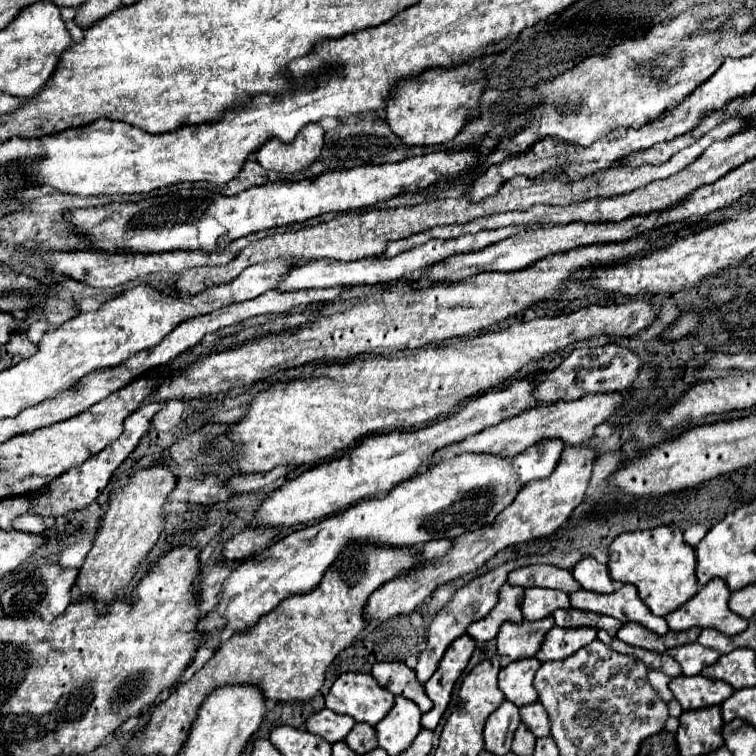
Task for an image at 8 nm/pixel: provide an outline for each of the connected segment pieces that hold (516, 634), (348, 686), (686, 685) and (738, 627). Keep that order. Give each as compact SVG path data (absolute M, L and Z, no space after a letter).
M553 616L539 621L523 621L523 623L503 623L497 633L497 653L501 657L501 667L525 659L535 657L539 651L545 633L555 626Z
M343 673L331 685L325 707L353 717L359 723L377 725L393 707L393 695L367 673Z
M703 675L675 677L669 683L669 689L673 691L675 699L681 703L683 711L721 705L727 697L733 695L731 685L727 685L723 681L711 681Z
M709 581L703 585L695 597L691 597L685 605L681 605L677 611L669 613L665 617L671 631L687 631L691 627L701 629L717 629L725 635L735 635L747 629L747 623L743 617L735 615L727 601L731 597L731 591L727 589L725 581Z

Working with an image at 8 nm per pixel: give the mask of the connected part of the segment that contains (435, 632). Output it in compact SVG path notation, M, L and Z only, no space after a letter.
M551 551L547 555L533 555L533 557L521 557L521 559L515 559L515 561L509 561L509 563L503 563L499 565L497 569L485 573L485 575L479 575L475 579L471 579L467 585L463 585L461 589L457 589L457 593L453 595L453 599L435 615L435 619L431 621L431 627L429 627L429 641L427 641L427 649L420 653L418 656L418 662L415 668L417 673L417 679L419 683L425 683L427 679L431 679L431 675L435 673L445 649L465 633L467 625L471 625L473 621L479 621L483 619L497 603L497 591L501 585L507 583L507 575L513 571L513 569L519 569L519 567L525 567L525 565L539 565L539 563L547 563L547 565L555 565L555 567L561 567L561 569L573 569L579 561L583 559L583 555L579 551L569 551L569 553L563 553L563 551Z

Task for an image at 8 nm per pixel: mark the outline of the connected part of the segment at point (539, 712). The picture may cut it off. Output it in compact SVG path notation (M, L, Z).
M539 701L521 707L521 721L533 731L535 737L549 735L549 719L547 719L547 713Z

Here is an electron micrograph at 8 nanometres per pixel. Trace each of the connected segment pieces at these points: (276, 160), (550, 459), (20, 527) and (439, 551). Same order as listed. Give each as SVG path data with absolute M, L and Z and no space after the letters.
M305 125L291 145L283 145L281 141L261 145L257 149L257 161L271 171L299 173L319 159L323 145L323 129L319 125Z
M543 441L539 445L531 445L527 451L519 453L519 457L513 459L513 467L519 475L519 481L525 485L533 479L545 479L553 473L559 455L563 451L563 441Z
M19 515L13 521L13 529L15 531L23 531L23 533L43 533L47 527L51 527L55 523L53 517L39 517L39 515Z
M449 539L429 541L429 543L423 545L423 549L421 549L421 559L419 559L419 563L427 561L427 559L439 559L439 557L443 557L449 549L451 549L451 541L449 541Z

